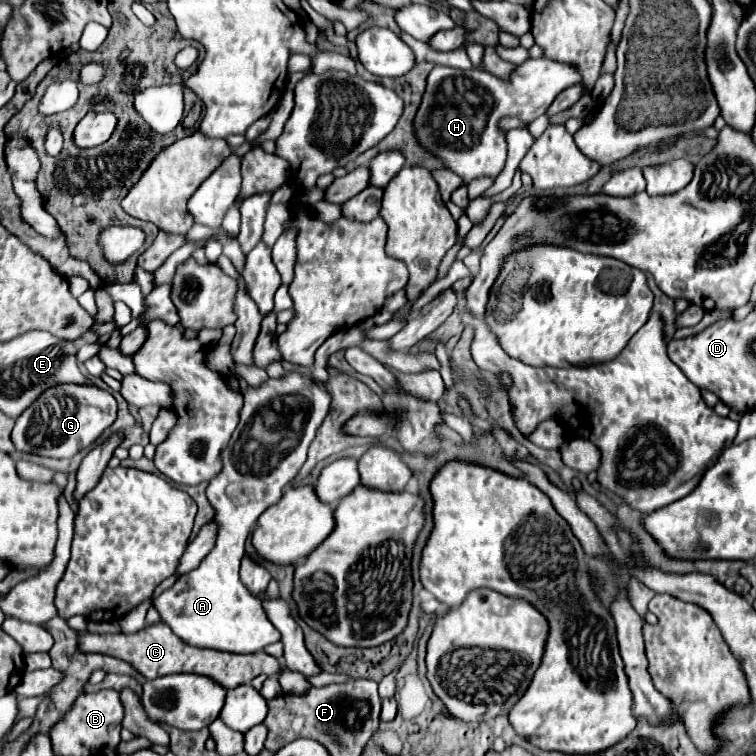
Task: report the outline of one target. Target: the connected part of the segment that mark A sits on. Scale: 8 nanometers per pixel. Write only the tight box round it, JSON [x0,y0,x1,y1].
[154,372,330,654]

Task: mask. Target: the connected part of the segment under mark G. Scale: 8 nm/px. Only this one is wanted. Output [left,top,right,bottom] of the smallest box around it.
[12,384,116,458]

